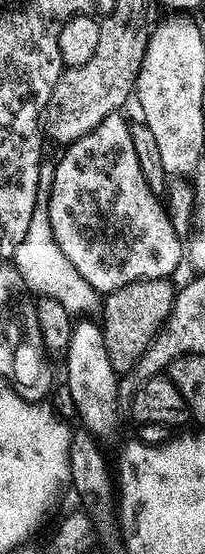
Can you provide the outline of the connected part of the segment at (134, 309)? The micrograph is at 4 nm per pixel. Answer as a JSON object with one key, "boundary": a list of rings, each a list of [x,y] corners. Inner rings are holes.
{"boundary":[[[167,277],[143,279],[127,283],[127,287],[119,287],[119,291],[114,293],[104,294],[103,304],[99,309],[99,324],[109,362],[117,374],[129,373],[135,363],[139,363],[143,351],[151,347],[155,335],[165,326],[165,321],[171,315],[175,296],[173,283]]]}

